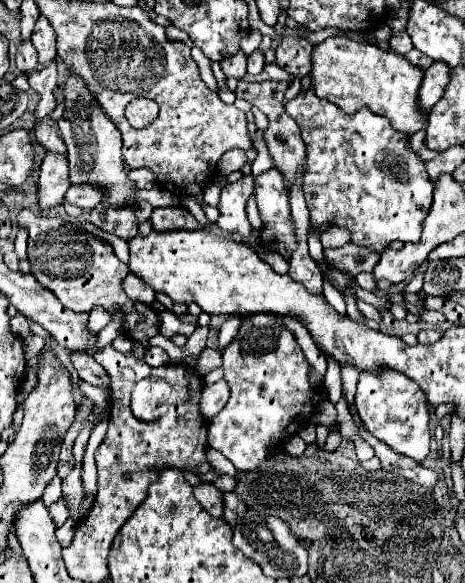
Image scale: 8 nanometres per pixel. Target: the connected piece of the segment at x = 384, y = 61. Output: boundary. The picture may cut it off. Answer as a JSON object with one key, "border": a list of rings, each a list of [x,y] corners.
{"border":[[[329,37],[315,47],[311,87],[321,99],[339,105],[345,113],[369,105],[373,113],[391,121],[393,129],[413,135],[427,129],[429,115],[421,111],[419,87],[423,81],[423,69],[407,61],[403,55],[383,51],[377,45],[351,41],[347,37]]]}

